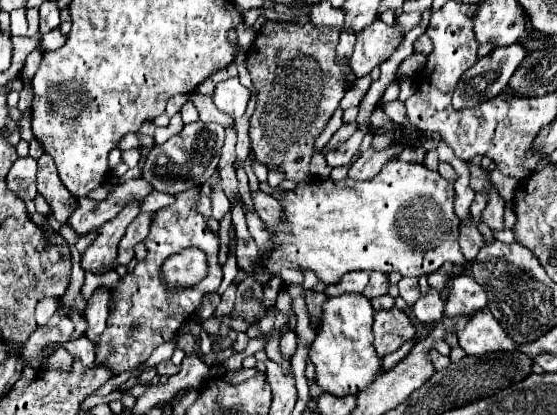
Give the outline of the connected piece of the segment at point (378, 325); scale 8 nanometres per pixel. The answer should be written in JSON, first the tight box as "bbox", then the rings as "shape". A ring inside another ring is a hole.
{"bbox":[373,307,415,357],"shape":[[[397,307],[389,311],[377,311],[373,323],[375,335],[375,351],[385,357],[387,353],[397,351],[403,343],[415,339],[415,325],[407,317],[407,313]]]}

